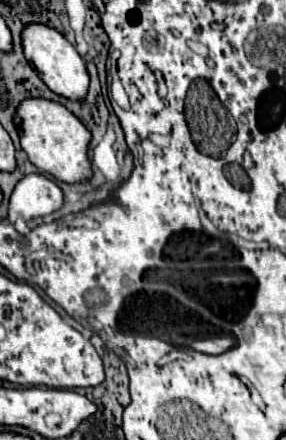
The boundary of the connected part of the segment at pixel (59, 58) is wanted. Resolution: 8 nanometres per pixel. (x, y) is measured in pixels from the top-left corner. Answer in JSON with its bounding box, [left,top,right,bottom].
[21,23,89,99]

